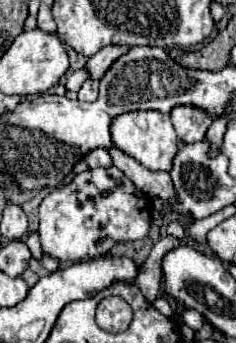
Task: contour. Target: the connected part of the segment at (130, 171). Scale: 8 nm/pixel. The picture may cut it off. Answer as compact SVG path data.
M116 147L108 149L114 165L130 179L134 181L134 185L138 189L142 189L142 193L152 195L152 197L160 197L160 199L176 199L176 189L172 183L170 173L154 173L148 171L146 167L142 167L138 161L134 161L132 157L128 157L126 153L118 151Z

